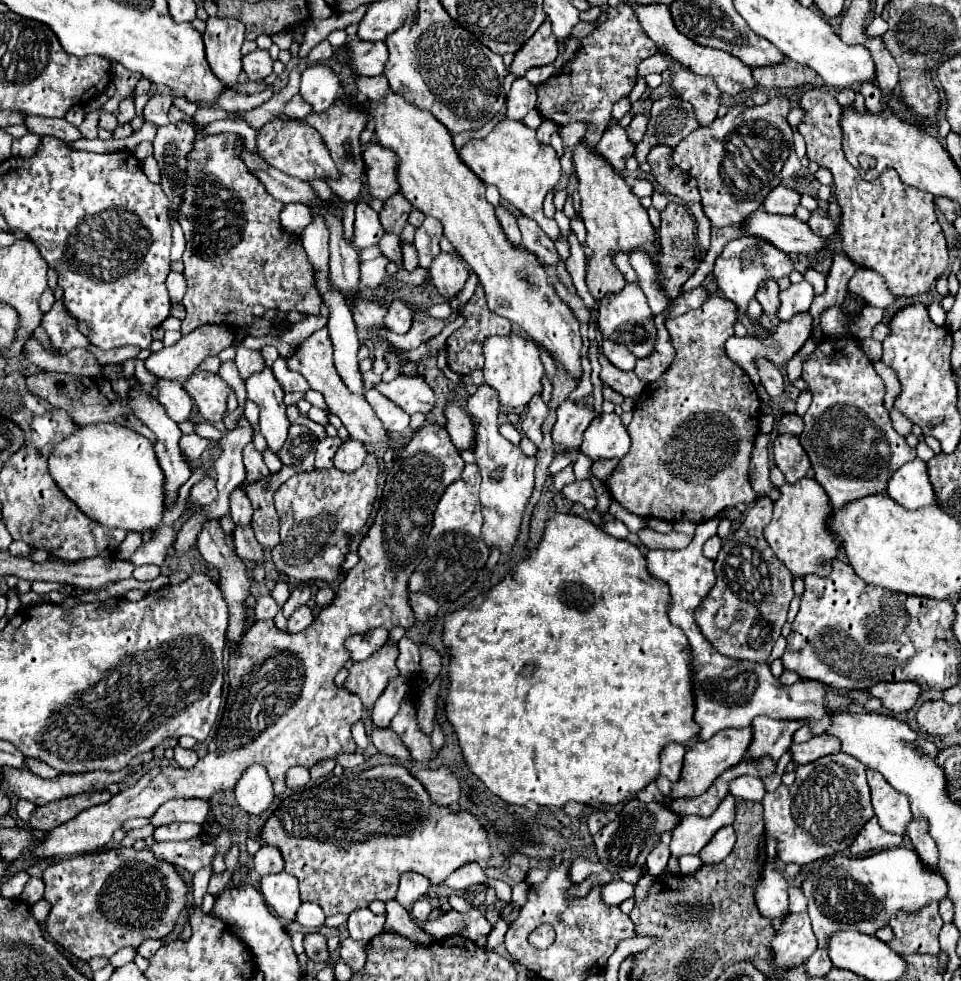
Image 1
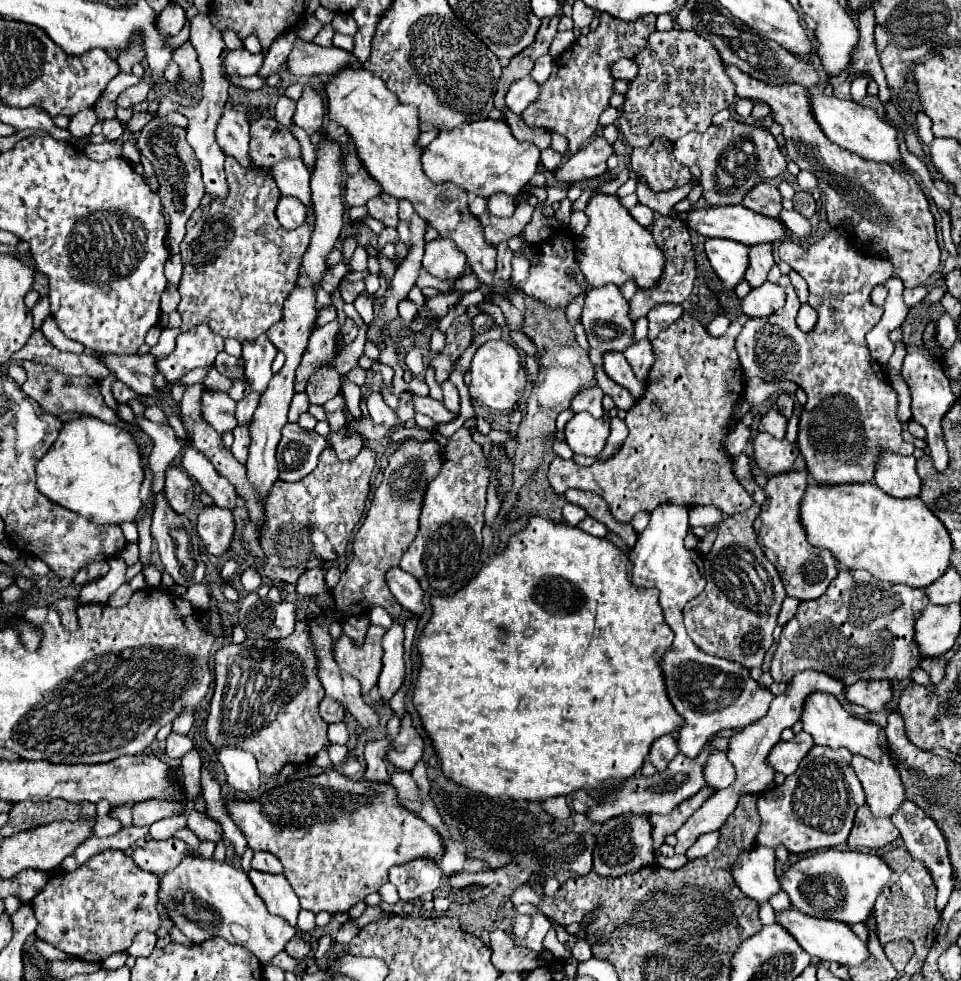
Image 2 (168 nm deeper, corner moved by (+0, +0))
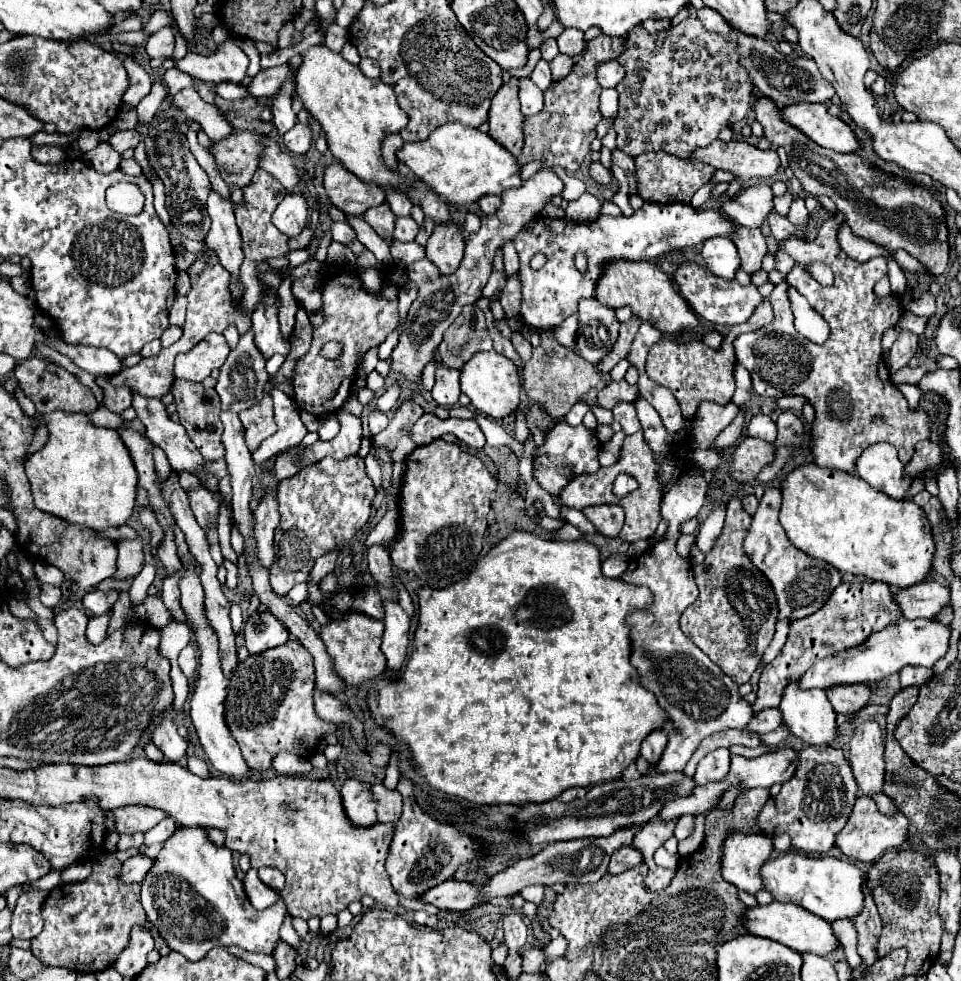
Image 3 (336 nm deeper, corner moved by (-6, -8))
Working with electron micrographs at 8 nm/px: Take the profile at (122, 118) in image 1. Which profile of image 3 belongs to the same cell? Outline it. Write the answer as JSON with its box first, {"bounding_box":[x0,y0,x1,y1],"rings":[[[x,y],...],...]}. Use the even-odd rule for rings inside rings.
{"bounding_box":[84,141,122,173],"rings":[[[104,141],[100,143],[96,149],[84,153],[84,159],[86,163],[90,163],[90,167],[94,167],[96,171],[102,171],[102,173],[110,173],[114,169],[118,169],[120,161],[122,161],[122,155],[118,151],[114,151],[114,147]]]}

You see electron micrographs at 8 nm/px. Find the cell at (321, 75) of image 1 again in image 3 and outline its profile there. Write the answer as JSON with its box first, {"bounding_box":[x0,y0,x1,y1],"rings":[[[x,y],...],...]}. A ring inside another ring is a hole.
{"bounding_box":[284,123,314,155],"rings":[[[296,123],[294,129],[290,129],[286,135],[284,135],[284,145],[296,153],[296,155],[302,155],[306,153],[314,143],[314,135],[312,135],[312,127],[310,123]]]}

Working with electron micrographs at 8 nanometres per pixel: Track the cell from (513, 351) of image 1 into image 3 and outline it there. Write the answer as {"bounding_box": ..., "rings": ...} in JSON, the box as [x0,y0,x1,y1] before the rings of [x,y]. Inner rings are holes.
{"bounding_box":[460,349,522,421],"rings":[[[490,349],[486,353],[476,353],[462,367],[462,371],[460,371],[460,387],[462,387],[462,393],[466,393],[470,397],[472,407],[478,413],[500,421],[506,415],[516,413],[518,403],[520,403],[518,395],[520,395],[520,389],[522,389],[522,381],[520,381],[520,373],[518,373],[516,365],[508,357],[504,357],[504,355],[496,353],[494,349]]]}

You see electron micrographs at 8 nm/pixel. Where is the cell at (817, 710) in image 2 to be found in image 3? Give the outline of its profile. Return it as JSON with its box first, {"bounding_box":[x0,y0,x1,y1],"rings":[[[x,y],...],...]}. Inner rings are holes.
{"bounding_box":[780,683,840,747],"rings":[[[790,683],[790,687],[786,687],[786,691],[782,695],[780,711],[782,711],[782,721],[790,727],[790,731],[808,745],[816,745],[816,747],[832,745],[840,737],[838,723],[836,723],[836,711],[832,709],[830,699],[828,699],[826,691],[822,691],[822,689],[802,691],[798,687],[798,683]]]}

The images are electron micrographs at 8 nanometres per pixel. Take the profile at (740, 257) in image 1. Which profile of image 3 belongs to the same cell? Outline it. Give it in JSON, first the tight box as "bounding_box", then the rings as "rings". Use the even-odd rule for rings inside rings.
{"bounding_box":[702,239,740,281],"rings":[[[710,239],[710,243],[702,247],[702,257],[710,273],[728,281],[732,281],[740,269],[738,249],[730,239]]]}

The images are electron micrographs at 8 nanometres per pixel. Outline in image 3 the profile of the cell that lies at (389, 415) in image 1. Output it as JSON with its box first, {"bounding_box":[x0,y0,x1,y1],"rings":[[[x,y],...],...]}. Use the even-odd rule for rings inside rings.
{"bounding_box":[368,411,390,435],"rings":[[[372,411],[372,413],[368,415],[368,425],[370,425],[372,435],[384,431],[384,429],[388,427],[388,423],[390,423],[390,419],[388,419],[388,415],[382,413],[382,411]]]}

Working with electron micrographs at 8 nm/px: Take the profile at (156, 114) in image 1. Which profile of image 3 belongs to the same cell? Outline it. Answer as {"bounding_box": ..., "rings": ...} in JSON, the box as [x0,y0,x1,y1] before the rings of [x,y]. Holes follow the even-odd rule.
{"bounding_box":[108,129,140,153],"rings":[[[128,129],[128,131],[118,131],[114,137],[110,137],[108,141],[110,141],[110,145],[116,149],[116,151],[120,151],[120,153],[124,153],[126,149],[134,149],[138,143],[140,143],[140,133],[136,131],[136,129]]]}

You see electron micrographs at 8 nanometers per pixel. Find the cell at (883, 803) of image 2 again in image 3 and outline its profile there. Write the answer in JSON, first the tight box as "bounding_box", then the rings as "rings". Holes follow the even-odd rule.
{"bounding_box":[848,721,886,797],"rings":[[[876,721],[858,723],[850,741],[848,761],[862,793],[874,797],[884,791],[886,783],[886,761],[884,741]]]}

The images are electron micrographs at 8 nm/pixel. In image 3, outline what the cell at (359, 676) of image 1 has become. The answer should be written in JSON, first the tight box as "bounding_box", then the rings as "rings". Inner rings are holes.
{"bounding_box":[320,613,386,687],"rings":[[[348,613],[346,619],[342,619],[342,623],[330,623],[326,627],[320,627],[320,637],[334,659],[336,671],[352,687],[358,687],[364,681],[372,681],[384,675],[386,659],[380,651],[382,633],[384,633],[384,623],[378,619],[366,617],[362,613]]]}

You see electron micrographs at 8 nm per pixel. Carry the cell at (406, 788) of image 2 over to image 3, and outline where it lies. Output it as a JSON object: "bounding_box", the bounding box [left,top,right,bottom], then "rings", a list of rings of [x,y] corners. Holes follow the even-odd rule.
{"bounding_box":[372,783,402,823],"rings":[[[374,783],[372,793],[378,799],[378,819],[382,823],[396,823],[402,815],[402,795],[396,789],[388,789],[384,783]]]}

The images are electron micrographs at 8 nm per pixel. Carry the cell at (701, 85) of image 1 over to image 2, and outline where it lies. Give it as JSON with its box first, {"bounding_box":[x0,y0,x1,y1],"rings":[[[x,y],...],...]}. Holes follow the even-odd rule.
{"bounding_box":[618,27,736,147],"rings":[[[672,27],[664,33],[654,31],[648,37],[646,47],[642,47],[634,55],[634,63],[640,67],[640,71],[636,79],[628,83],[622,115],[618,117],[618,129],[622,133],[622,139],[630,147],[646,147],[658,137],[664,137],[674,143],[690,131],[706,131],[712,123],[712,117],[722,109],[730,109],[736,101],[734,83],[726,73],[726,65],[722,63],[720,53],[712,47],[712,43],[696,35],[696,31],[680,31],[678,27]]]}

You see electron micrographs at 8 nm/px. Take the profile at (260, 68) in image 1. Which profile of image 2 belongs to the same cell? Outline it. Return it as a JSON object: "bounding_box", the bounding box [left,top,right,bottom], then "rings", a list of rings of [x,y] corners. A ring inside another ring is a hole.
{"bounding_box":[224,49,264,77],"rings":[[[236,49],[236,51],[228,51],[224,57],[224,69],[226,73],[236,73],[242,77],[248,75],[256,75],[256,71],[262,67],[262,59],[264,55],[252,55],[246,49]]]}

